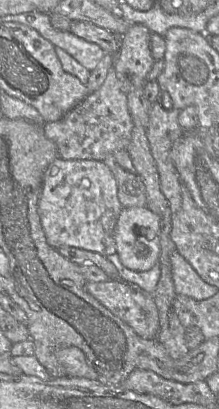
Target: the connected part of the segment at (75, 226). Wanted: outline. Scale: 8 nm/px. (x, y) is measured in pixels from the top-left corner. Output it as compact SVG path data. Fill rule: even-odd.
M58 157L47 168L44 178L43 178L41 196L40 196L39 204L38 204L38 214L39 214L39 218L41 221L42 228L46 236L46 240L52 248L58 249L61 246L77 247L77 248L81 248L84 250L97 252L105 257L116 253L114 230L115 230L115 226L116 226L117 220L119 218L119 215L122 209L123 207L117 195L116 180L112 172L104 164L104 162L96 161L96 160L64 160L61 157Z

